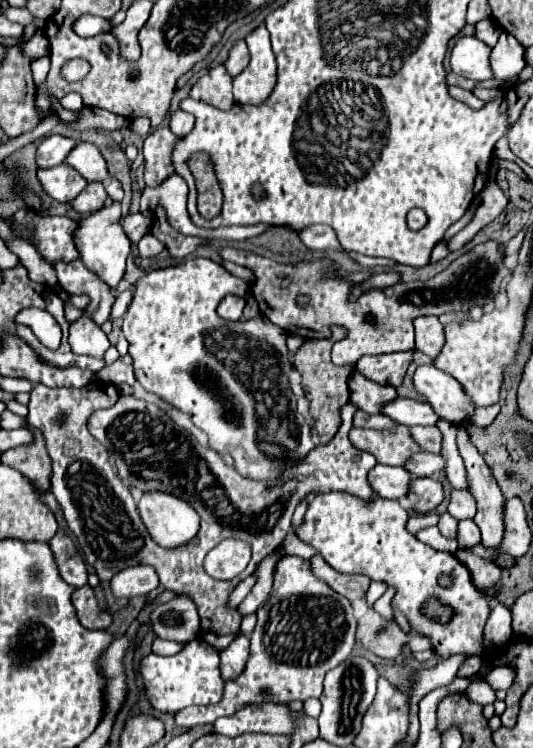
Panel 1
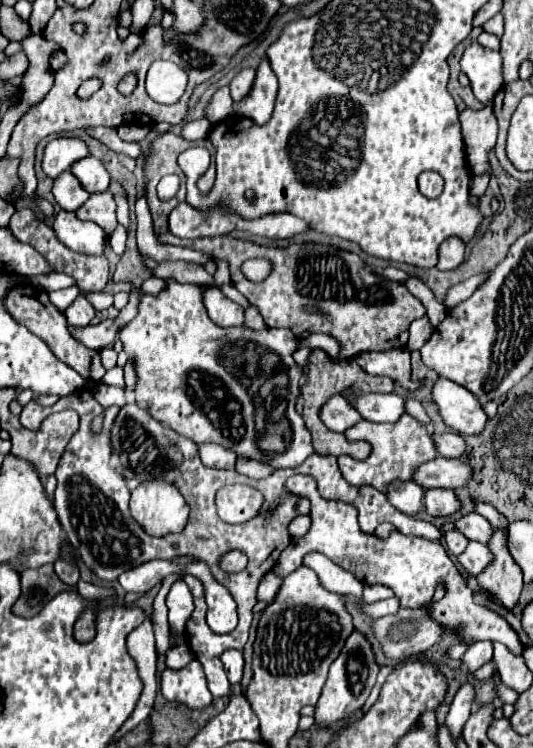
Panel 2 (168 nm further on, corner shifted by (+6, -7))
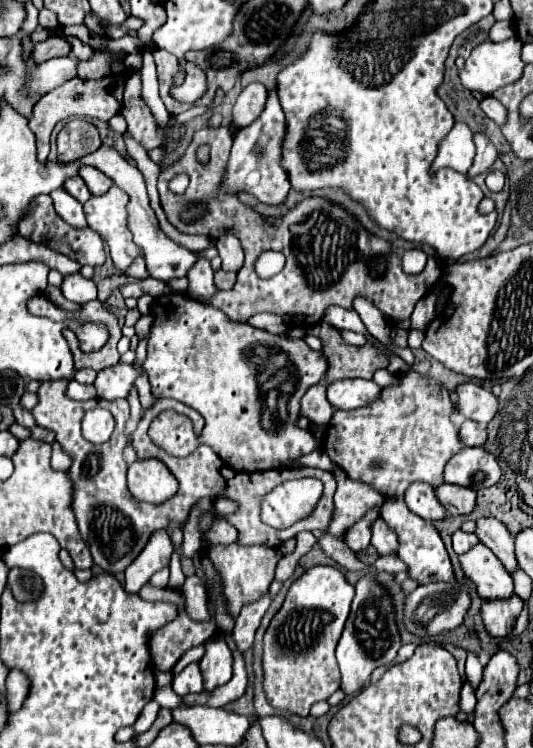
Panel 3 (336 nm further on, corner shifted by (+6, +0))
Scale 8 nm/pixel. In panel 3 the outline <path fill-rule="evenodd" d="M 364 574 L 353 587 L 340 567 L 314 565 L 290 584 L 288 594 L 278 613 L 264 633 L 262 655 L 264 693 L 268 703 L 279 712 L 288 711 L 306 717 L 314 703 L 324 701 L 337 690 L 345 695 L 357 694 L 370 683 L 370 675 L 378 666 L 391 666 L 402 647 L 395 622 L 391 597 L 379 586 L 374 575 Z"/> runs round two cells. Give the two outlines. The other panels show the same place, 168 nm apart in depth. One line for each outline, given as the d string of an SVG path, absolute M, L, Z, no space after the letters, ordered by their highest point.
M314 565L305 568L287 593L264 633L264 693L275 710L306 717L314 703L340 690L341 673L335 650L351 610L355 587L348 583L340 567Z
M364 574L355 586L355 597L337 643L335 657L341 673L340 690L345 695L357 694L370 683L370 675L378 666L391 666L402 647L401 636L395 622L391 597L383 586L379 586L374 575Z

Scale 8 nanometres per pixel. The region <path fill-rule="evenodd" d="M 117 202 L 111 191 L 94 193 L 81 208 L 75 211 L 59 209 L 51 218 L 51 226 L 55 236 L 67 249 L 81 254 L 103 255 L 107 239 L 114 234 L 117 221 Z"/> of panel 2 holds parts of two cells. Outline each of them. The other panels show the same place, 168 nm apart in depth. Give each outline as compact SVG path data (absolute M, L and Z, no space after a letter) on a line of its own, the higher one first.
M111 191L94 193L86 200L86 203L78 210L75 210L76 217L82 221L94 222L100 226L106 239L109 239L116 230L117 202L114 200Z
M59 209L50 222L55 236L67 249L81 254L103 255L108 240L94 222L82 221L75 211Z

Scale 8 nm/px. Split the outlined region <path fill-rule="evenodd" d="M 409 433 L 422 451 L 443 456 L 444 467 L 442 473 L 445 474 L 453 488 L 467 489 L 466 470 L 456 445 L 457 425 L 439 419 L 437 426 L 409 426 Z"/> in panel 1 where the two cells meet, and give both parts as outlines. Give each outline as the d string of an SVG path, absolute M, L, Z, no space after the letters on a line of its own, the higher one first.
M439 419L437 426L443 440L441 453L439 453L444 459L442 473L453 488L467 489L466 470L456 445L457 425Z
M409 426L409 433L422 451L427 453L441 453L443 440L438 426Z

